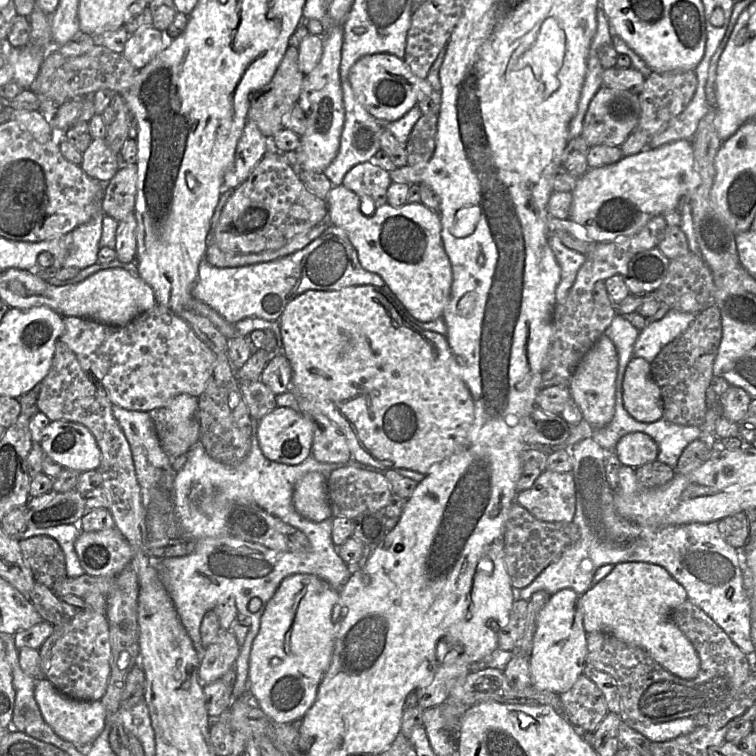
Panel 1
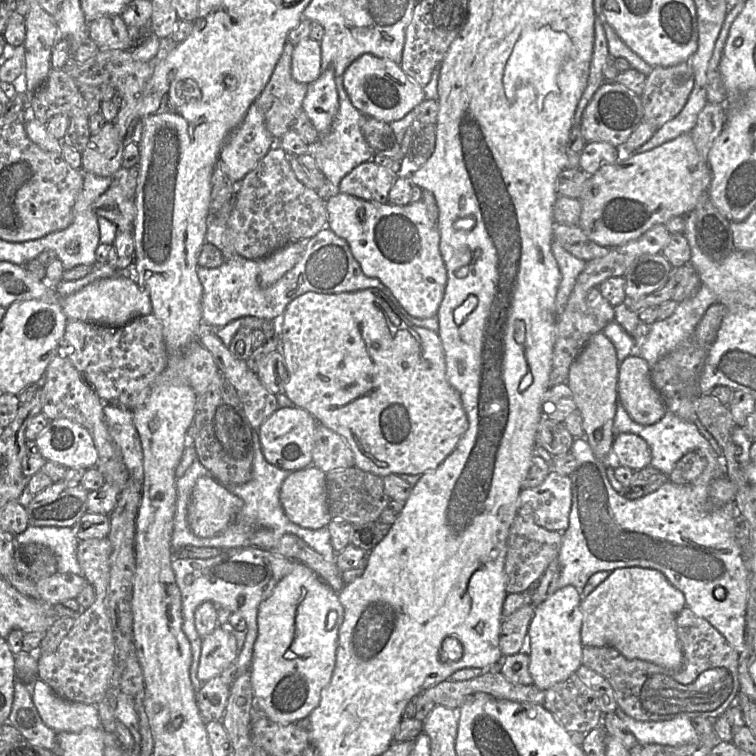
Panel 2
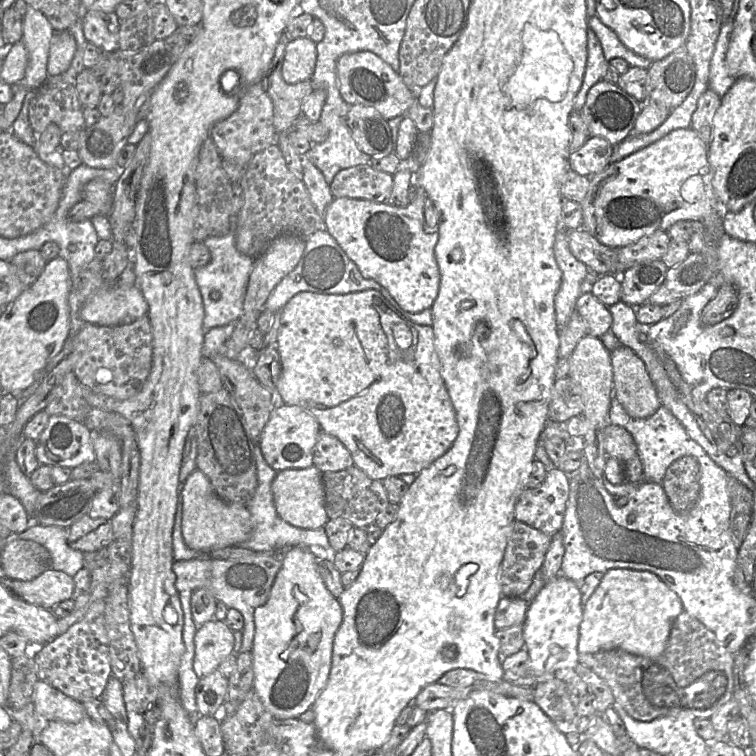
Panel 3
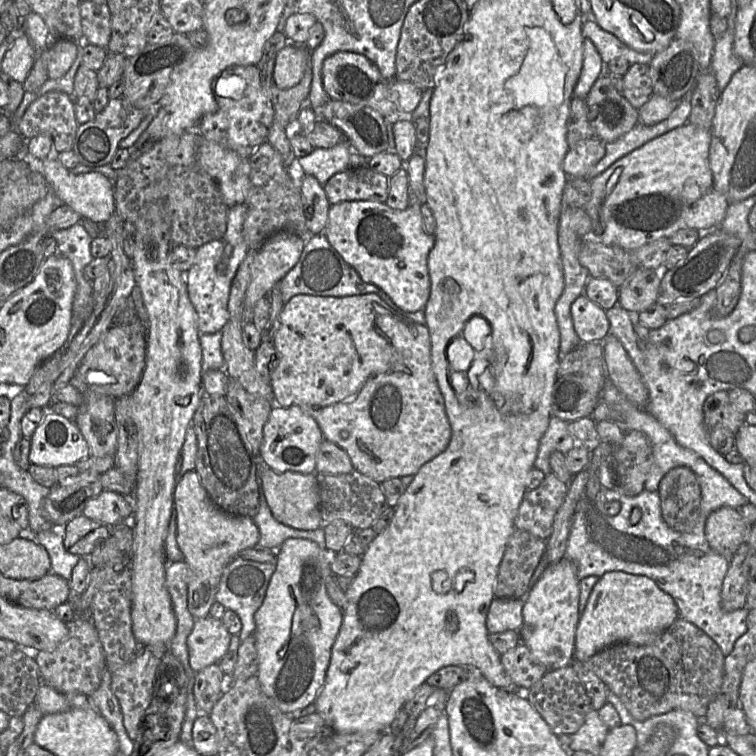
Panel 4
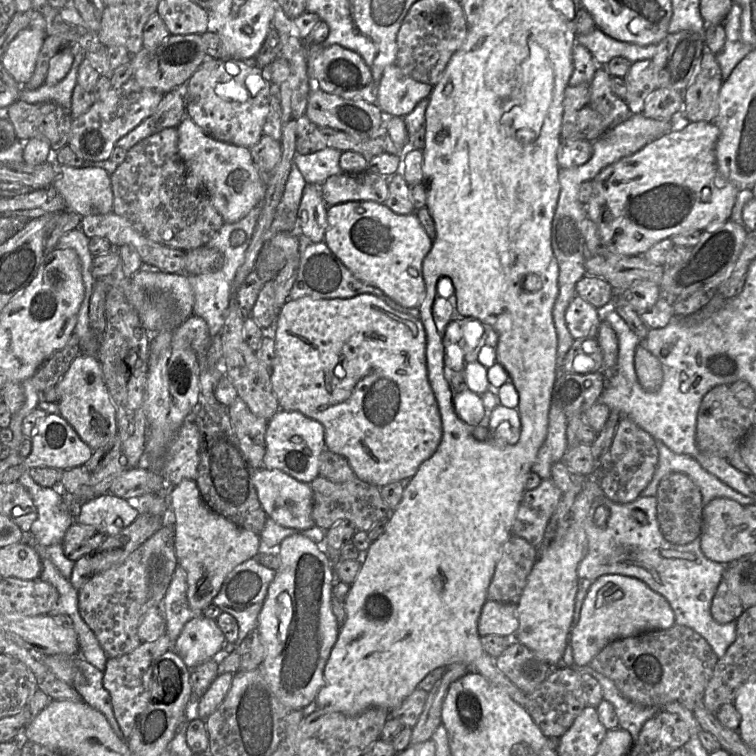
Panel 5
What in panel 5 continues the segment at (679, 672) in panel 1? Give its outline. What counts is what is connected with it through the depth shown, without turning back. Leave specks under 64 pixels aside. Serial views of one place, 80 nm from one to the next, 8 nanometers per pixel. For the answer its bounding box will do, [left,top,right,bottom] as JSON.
[570,574,675,665]

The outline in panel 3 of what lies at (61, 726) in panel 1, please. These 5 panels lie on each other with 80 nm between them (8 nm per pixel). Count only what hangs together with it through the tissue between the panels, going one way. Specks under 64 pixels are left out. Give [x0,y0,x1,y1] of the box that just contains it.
[33,679,86,723]

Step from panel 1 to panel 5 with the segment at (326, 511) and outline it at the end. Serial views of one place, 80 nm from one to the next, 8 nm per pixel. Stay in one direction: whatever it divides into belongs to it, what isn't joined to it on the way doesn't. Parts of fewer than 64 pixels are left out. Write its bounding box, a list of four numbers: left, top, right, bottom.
[252,468,315,530]

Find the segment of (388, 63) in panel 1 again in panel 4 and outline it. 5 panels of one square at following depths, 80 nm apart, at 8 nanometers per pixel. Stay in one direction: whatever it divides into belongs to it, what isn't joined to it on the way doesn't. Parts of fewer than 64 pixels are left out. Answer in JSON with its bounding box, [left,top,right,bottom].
[322,51,398,117]

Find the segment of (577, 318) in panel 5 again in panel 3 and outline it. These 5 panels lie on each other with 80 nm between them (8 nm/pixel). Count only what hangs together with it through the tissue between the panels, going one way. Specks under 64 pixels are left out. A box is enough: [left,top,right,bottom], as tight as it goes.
[575,291,613,338]

